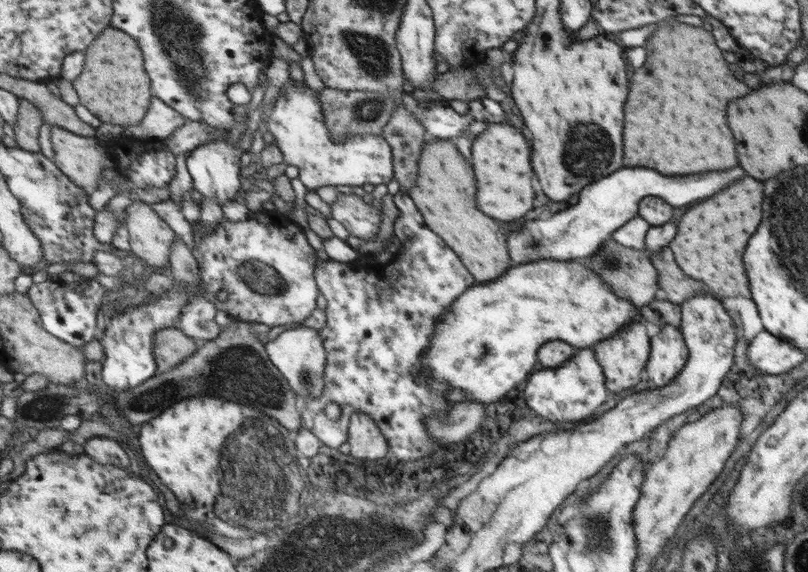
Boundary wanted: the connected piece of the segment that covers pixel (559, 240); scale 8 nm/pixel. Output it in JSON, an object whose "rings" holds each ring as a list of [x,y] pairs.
{"rings":[[[737,166],[723,172],[705,172],[693,176],[661,176],[647,168],[621,168],[607,178],[592,182],[578,192],[577,203],[553,214],[549,220],[531,220],[519,232],[509,234],[509,258],[515,265],[551,258],[551,260],[581,260],[592,255],[600,244],[610,239],[610,234],[638,214],[638,203],[644,196],[663,198],[667,204],[685,206],[711,196],[713,192],[725,188],[733,180],[739,180],[745,172]]]}

